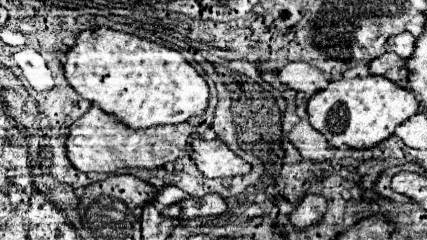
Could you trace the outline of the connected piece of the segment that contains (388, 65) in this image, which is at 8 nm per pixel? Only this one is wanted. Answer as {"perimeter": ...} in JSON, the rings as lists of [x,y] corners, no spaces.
{"perimeter":[[[386,52],[384,56],[372,60],[370,64],[370,74],[376,74],[376,76],[384,76],[392,82],[396,82],[398,86],[406,88],[406,80],[410,76],[408,68],[406,68],[406,60],[400,60],[394,52]]]}

